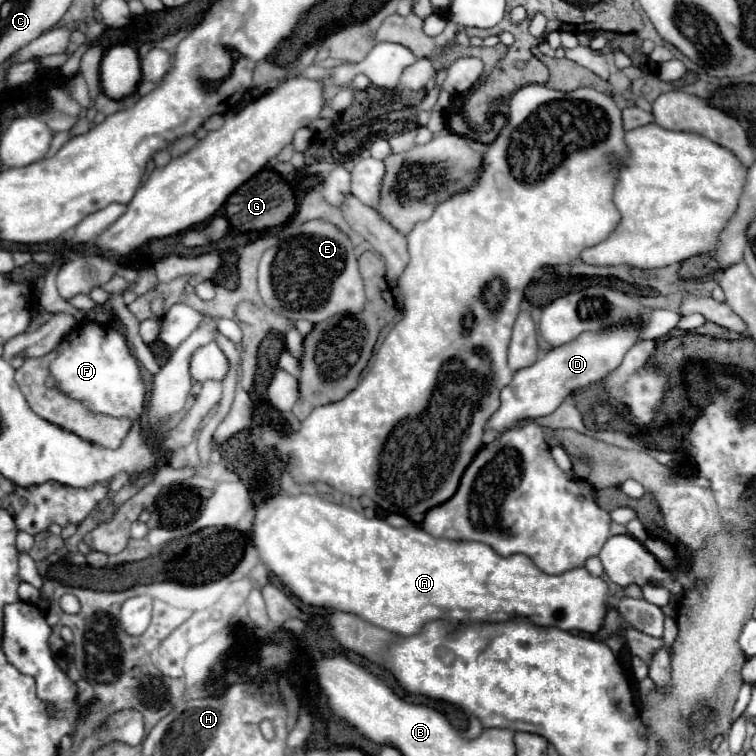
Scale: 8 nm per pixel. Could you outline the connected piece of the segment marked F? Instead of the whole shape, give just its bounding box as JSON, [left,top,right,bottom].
[51,323,147,421]

